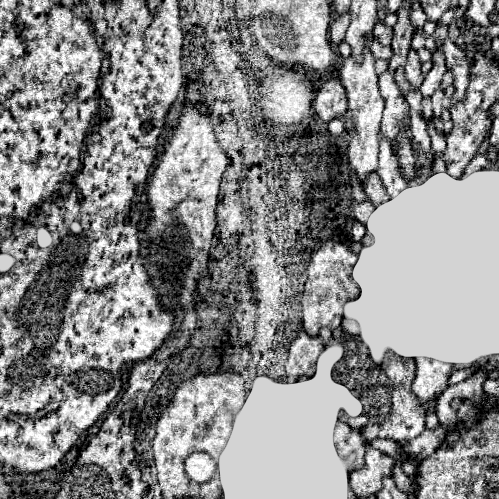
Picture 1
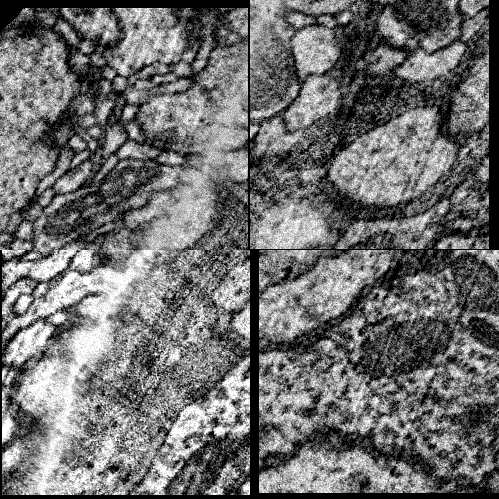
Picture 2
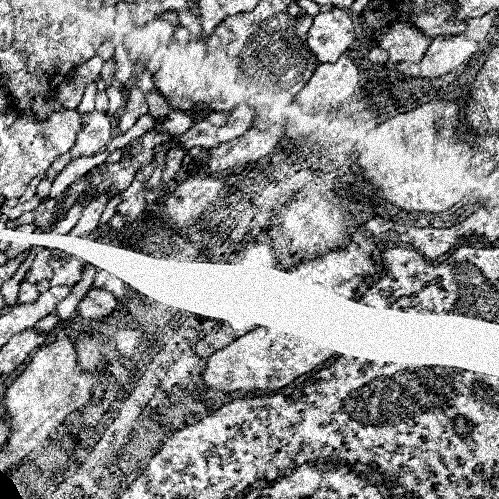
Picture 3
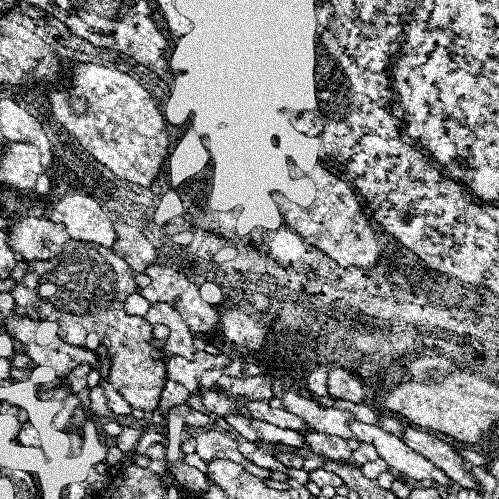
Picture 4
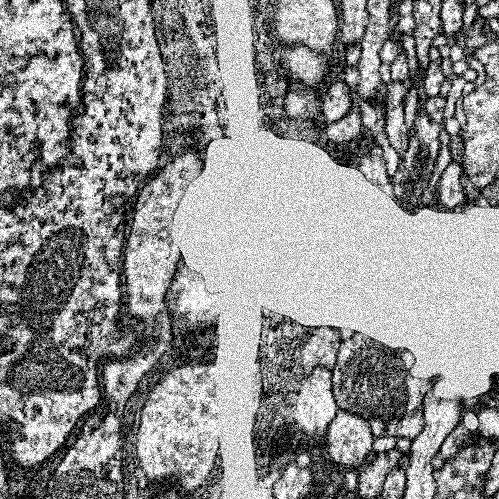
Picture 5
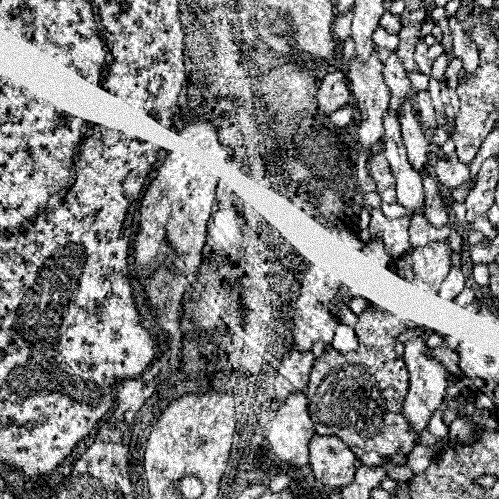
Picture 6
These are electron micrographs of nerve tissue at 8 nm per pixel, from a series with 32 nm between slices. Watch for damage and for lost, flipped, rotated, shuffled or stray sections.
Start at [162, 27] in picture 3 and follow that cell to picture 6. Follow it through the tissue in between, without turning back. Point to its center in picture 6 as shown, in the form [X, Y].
[467, 296]

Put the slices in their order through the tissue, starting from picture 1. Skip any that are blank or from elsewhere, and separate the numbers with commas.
1, 6, 4, 3, 5, 2

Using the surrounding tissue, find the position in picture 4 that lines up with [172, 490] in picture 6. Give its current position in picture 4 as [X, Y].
[85, 87]

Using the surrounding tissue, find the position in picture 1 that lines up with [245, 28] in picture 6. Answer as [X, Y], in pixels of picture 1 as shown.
[243, 33]

